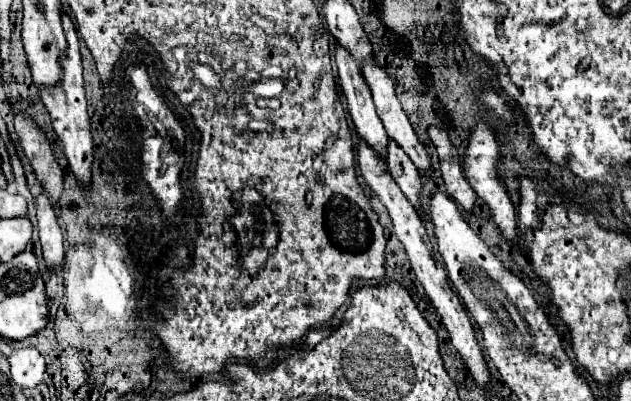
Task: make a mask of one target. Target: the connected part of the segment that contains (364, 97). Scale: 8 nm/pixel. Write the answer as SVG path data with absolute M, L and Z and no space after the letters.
M336 41L336 67L340 87L358 135L366 139L366 143L370 143L376 151L382 151L382 155L386 155L388 135L384 131L380 117L376 115L370 87L350 51L346 51L346 47L342 47L338 41Z

